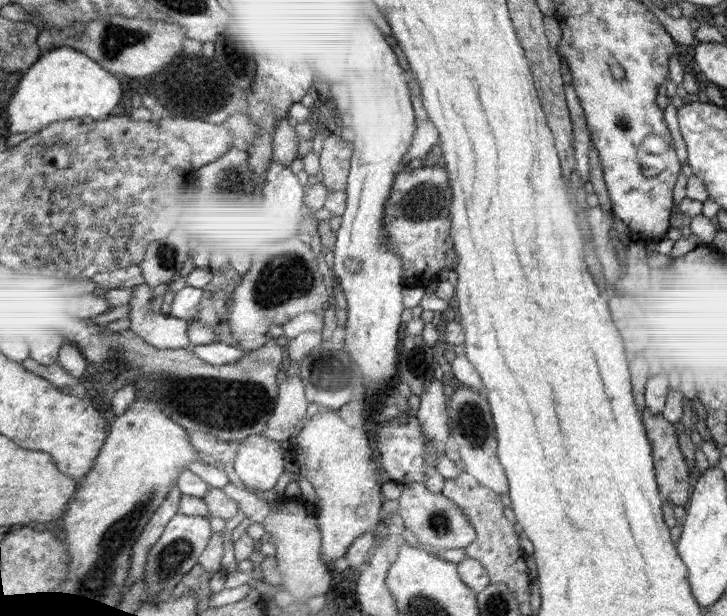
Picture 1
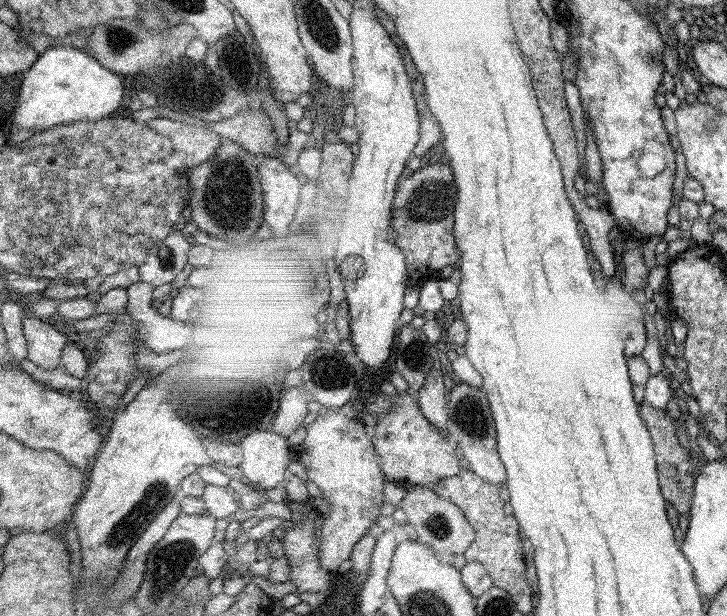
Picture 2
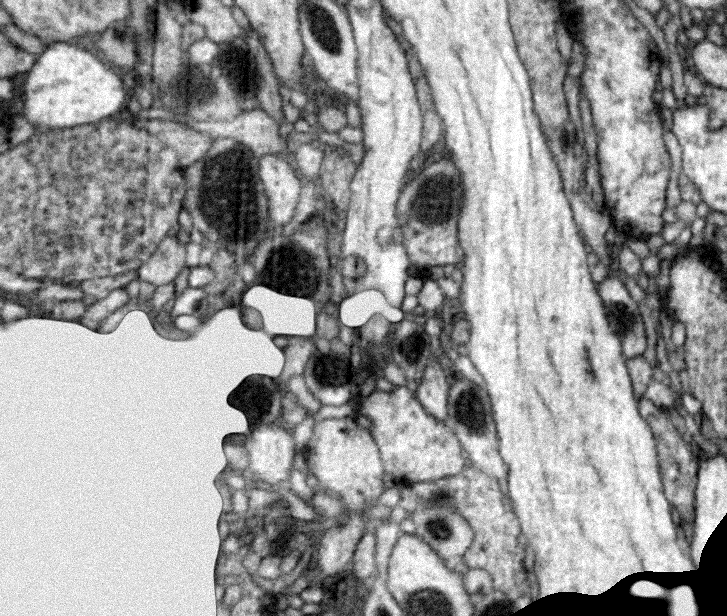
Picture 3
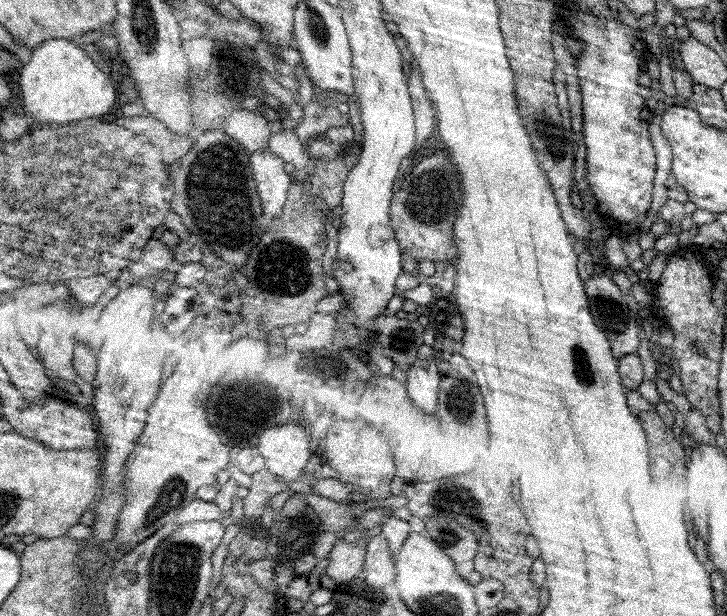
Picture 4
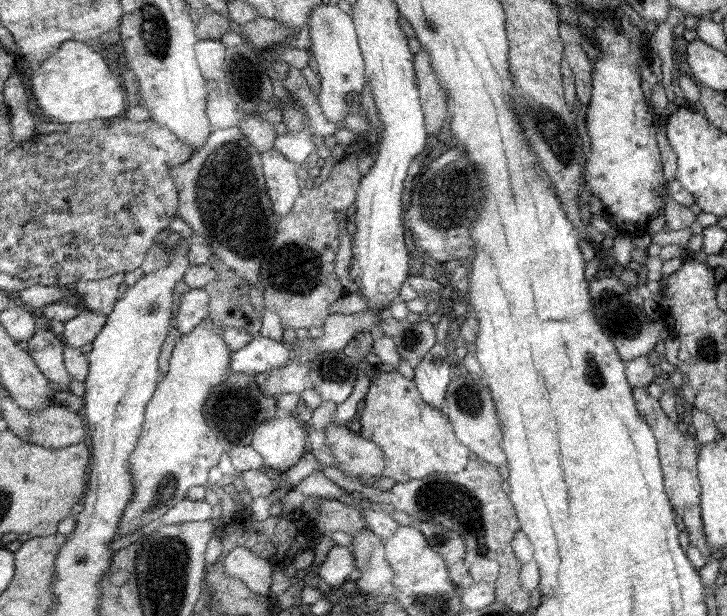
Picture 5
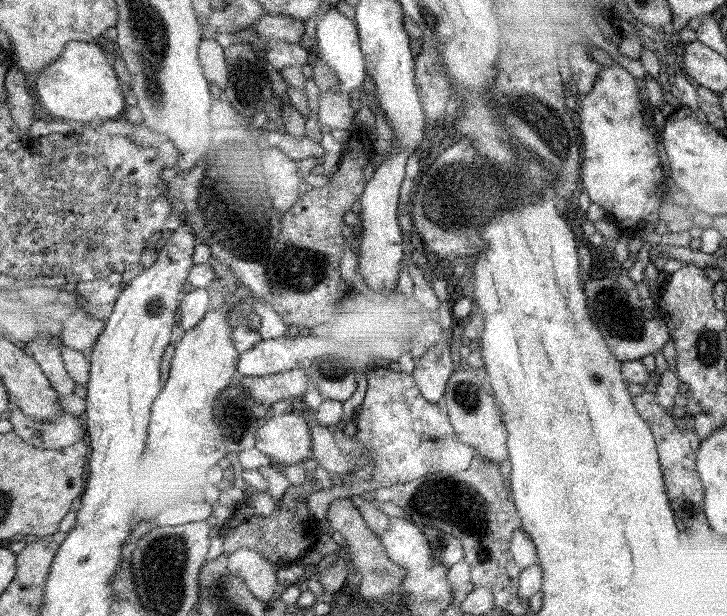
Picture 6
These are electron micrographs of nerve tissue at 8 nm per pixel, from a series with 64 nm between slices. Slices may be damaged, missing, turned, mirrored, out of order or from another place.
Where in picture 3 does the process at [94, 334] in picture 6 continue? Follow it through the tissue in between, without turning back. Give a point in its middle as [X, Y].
[91, 321]

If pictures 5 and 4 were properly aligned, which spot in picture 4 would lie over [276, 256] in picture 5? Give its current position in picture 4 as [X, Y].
[267, 254]

